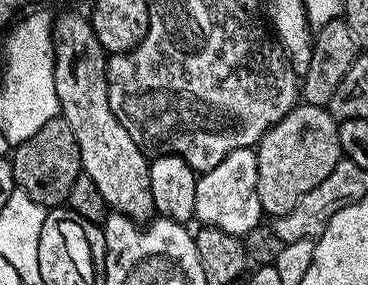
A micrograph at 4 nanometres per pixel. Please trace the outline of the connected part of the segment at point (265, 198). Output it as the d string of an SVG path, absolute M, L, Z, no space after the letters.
M299 103L290 113L283 115L255 146L257 154L257 190L262 214L276 219L287 215L307 191L319 187L343 159L339 143L338 121L320 105Z

